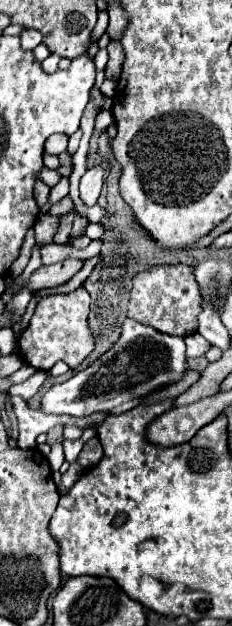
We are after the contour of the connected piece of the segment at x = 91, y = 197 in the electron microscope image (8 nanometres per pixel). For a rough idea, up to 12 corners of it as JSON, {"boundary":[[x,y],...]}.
{"boundary":[[103,166],[89,168],[81,178],[81,200],[97,204]]}

